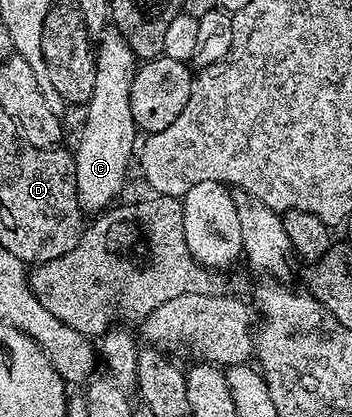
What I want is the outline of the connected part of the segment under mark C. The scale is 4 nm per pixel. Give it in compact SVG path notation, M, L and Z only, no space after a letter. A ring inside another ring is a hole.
M107 26L97 42L94 64L96 85L92 89L89 103L84 107L86 120L82 123L78 151L73 152L78 203L86 213L101 213L117 200L114 198L121 193L122 186L126 183L126 170L130 167L130 158L133 155L135 158L136 155L136 128L130 100L130 83L134 80L136 56L117 27Z

